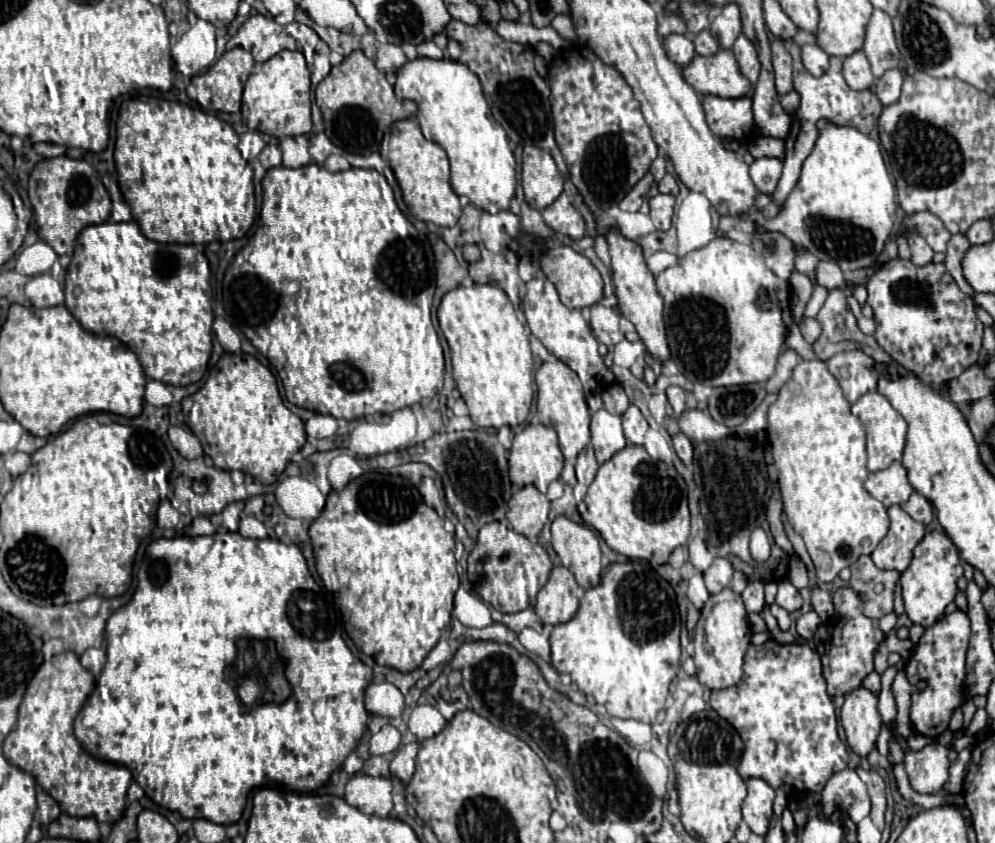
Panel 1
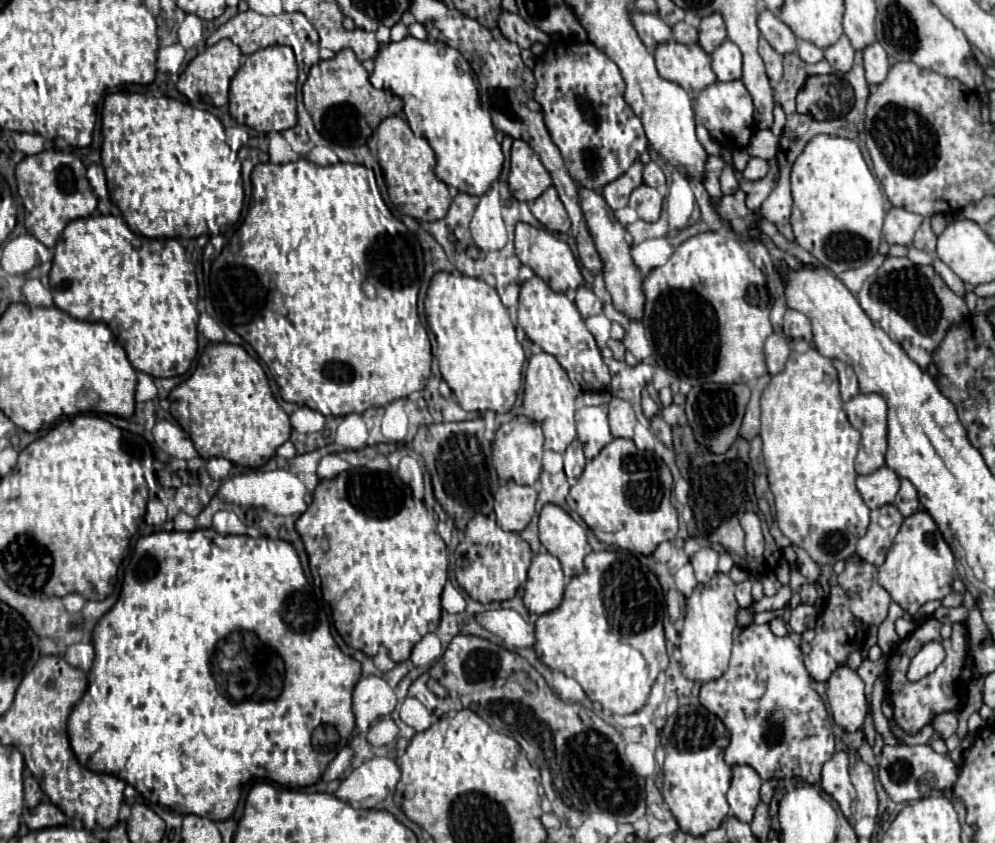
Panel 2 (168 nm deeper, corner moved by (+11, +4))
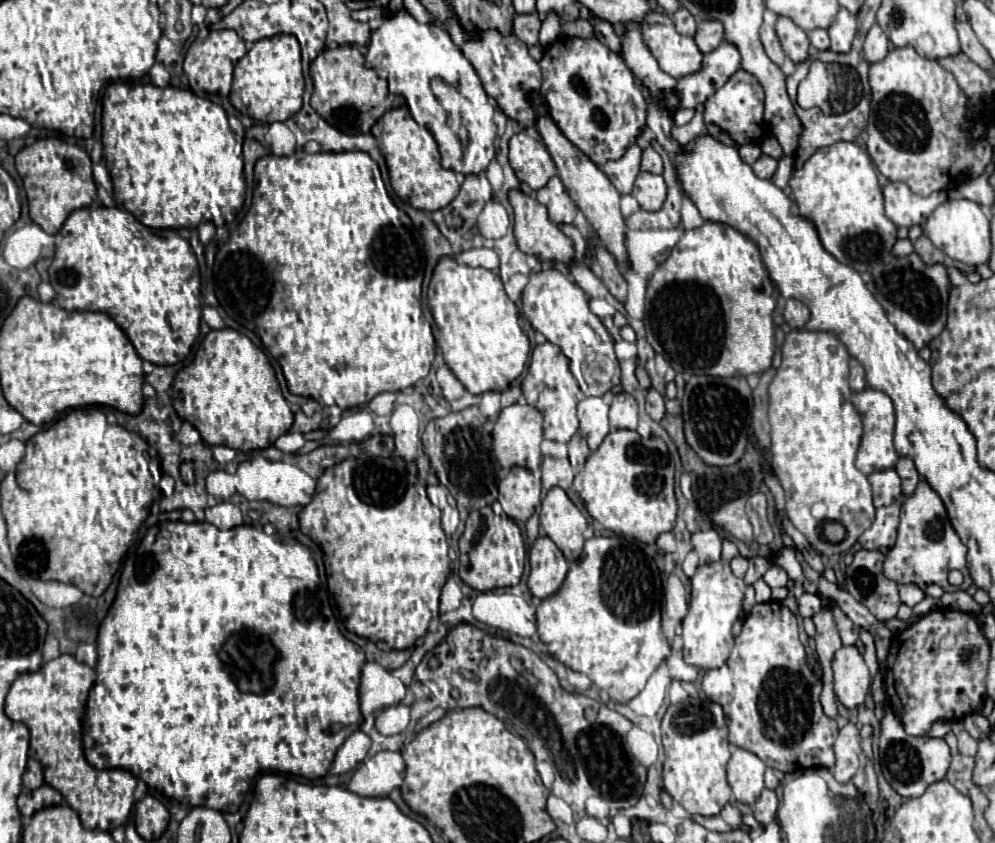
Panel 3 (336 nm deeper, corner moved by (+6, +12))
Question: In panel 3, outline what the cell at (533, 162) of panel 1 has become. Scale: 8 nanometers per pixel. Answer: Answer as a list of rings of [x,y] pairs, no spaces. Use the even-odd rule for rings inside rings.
[[[520,132],[510,140],[510,166],[518,180],[528,184],[534,192],[556,176],[556,164],[548,154],[546,144],[526,132]]]

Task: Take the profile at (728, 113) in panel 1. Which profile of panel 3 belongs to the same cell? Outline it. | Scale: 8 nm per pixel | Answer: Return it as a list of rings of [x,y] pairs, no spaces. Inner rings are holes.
[[[738,70],[722,88],[718,88],[706,102],[704,102],[704,122],[716,124],[724,130],[738,146],[742,144],[758,144],[764,138],[764,90],[760,82],[748,74],[746,70]]]

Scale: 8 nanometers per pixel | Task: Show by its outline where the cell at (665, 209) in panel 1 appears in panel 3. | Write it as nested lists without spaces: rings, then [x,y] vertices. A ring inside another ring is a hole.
[[[640,172],[634,182],[632,196],[638,200],[642,210],[656,212],[662,208],[662,202],[666,200],[666,182],[662,176]]]

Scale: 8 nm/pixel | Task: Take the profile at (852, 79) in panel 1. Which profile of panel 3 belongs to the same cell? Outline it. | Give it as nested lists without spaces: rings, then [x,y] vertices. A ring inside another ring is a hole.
[[[840,8],[836,22],[828,28],[828,36],[832,42],[832,52],[850,52],[852,40],[856,36],[856,18],[848,10]]]

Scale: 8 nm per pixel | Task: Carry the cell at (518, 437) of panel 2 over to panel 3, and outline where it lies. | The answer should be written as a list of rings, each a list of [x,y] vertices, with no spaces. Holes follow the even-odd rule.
[[[512,404],[508,408],[504,408],[494,424],[494,432],[492,432],[492,450],[496,460],[500,462],[502,468],[512,468],[512,466],[526,466],[532,472],[538,472],[542,466],[542,452],[540,452],[540,444],[544,440],[542,436],[542,414],[538,408],[534,406],[520,406],[520,404]]]

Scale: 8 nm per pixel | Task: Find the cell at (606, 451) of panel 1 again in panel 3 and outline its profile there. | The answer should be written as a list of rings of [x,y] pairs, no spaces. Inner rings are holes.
[[[584,398],[578,402],[580,434],[586,436],[590,450],[594,452],[608,434],[608,402],[604,398]]]

